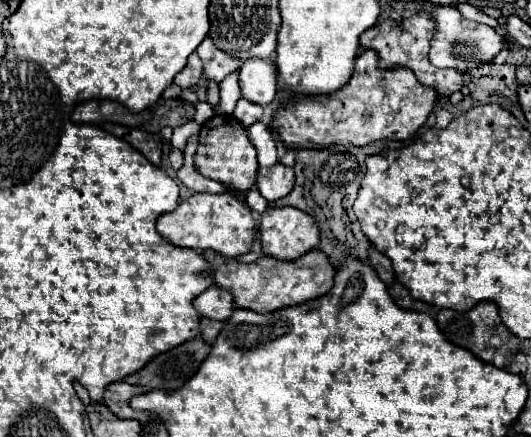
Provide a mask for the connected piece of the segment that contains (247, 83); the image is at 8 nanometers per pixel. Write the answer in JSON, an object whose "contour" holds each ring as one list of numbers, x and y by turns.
{"contour":[[245,60,239,70,241,96,253,104,269,104,277,94,273,60]]}

